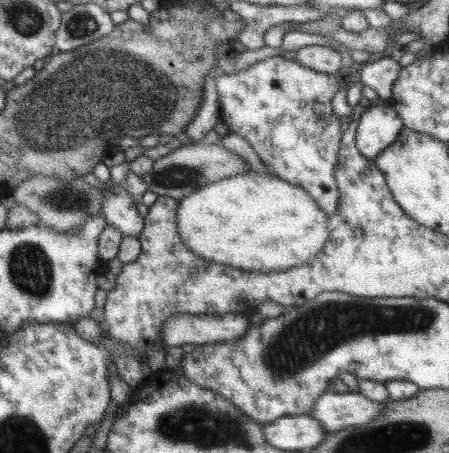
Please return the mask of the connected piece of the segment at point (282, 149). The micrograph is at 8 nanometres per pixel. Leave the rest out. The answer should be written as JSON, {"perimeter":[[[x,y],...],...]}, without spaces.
{"perimeter":[[[275,55],[257,61],[246,69],[216,78],[221,120],[230,126],[230,132],[243,136],[253,146],[262,162],[270,168],[267,173],[303,188],[327,215],[337,212],[340,200],[335,166],[339,164],[344,118],[333,111],[334,96],[340,90],[336,77],[334,74],[316,72],[282,55]]]}

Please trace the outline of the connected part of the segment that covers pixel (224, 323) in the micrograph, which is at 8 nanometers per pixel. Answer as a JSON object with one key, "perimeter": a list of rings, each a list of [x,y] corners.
{"perimeter":[[[228,312],[224,315],[172,315],[163,322],[161,339],[168,348],[170,346],[182,346],[182,344],[214,344],[231,341],[240,338],[246,331],[248,318],[238,312]]]}

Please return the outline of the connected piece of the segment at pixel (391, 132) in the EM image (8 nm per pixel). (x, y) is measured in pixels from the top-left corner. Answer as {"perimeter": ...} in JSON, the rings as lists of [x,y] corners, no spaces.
{"perimeter":[[[374,102],[362,113],[358,122],[358,150],[369,159],[375,159],[398,138],[403,128],[403,120],[391,103]]]}

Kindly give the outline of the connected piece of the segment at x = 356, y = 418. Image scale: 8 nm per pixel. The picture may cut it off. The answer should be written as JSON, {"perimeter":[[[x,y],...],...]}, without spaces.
{"perimeter":[[[323,391],[312,405],[309,415],[318,420],[328,433],[338,432],[374,420],[389,402],[390,398],[382,402],[370,400],[360,392],[338,394]]]}

